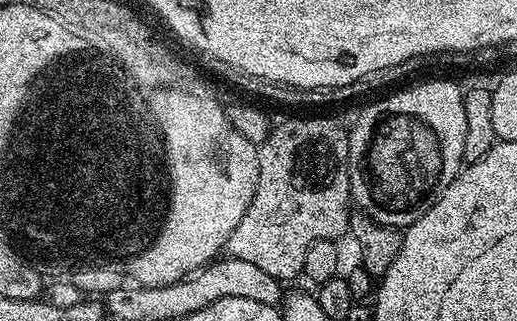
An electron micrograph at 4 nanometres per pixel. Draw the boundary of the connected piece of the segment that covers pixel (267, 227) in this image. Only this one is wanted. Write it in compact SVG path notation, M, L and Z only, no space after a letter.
M289 118L272 127L267 140L260 143L259 184L255 196L243 212L243 220L235 224L235 232L225 242L224 253L231 258L247 260L263 268L268 275L286 280L305 269L307 248L316 242L341 240L350 233L349 216L349 136L346 127L336 126L329 118Z

